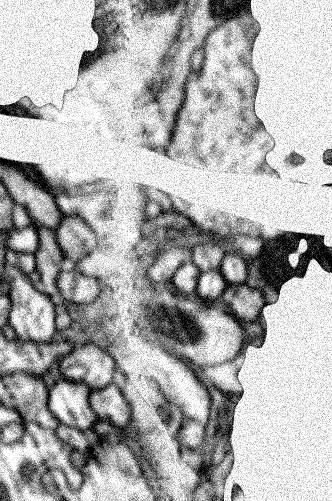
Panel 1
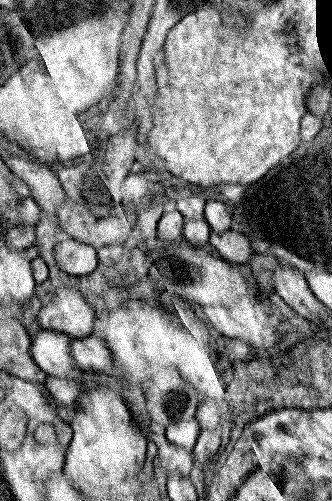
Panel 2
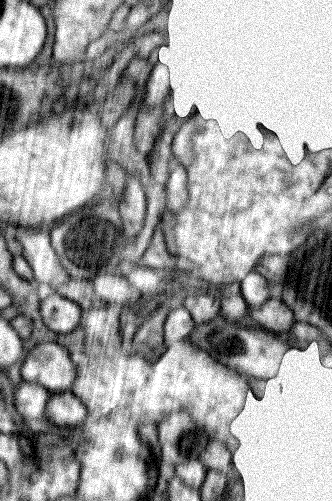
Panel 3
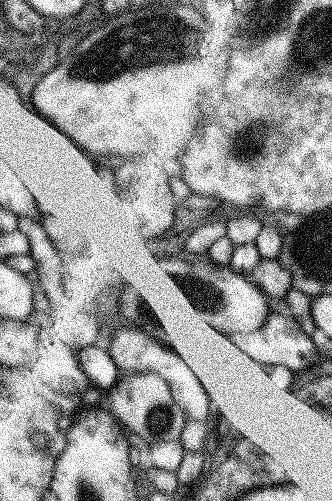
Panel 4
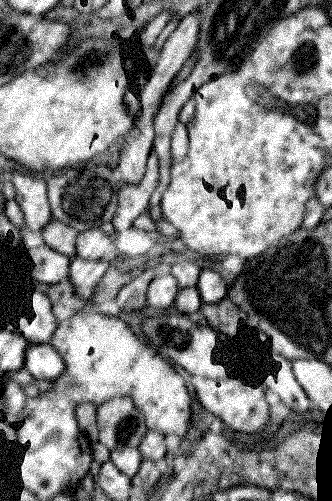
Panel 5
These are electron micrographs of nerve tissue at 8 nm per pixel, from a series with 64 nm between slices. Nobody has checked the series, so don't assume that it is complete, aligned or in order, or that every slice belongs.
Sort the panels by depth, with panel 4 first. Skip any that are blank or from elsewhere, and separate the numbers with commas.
4, 1, 2, 5, 3

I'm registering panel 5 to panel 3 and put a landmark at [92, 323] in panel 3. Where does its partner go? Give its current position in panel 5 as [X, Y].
[78, 278]

